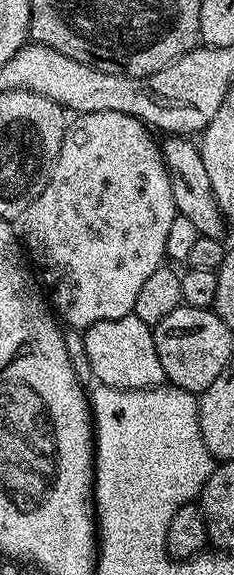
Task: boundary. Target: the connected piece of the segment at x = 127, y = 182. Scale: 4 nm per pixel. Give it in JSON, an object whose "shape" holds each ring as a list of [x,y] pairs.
{"shape":[[[96,111],[95,113],[83,113],[75,116],[69,122],[62,140],[62,146],[58,152],[58,158],[54,160],[54,166],[44,191],[40,191],[40,195],[30,204],[28,211],[21,218],[20,233],[24,238],[25,252],[28,254],[33,268],[36,270],[37,276],[48,294],[48,301],[52,306],[53,312],[63,322],[66,320],[65,324],[71,329],[85,331],[90,326],[101,321],[131,316],[136,307],[136,294],[140,292],[144,279],[148,279],[148,275],[152,275],[152,271],[163,268],[164,262],[167,260],[168,230],[172,228],[172,219],[176,216],[176,210],[174,196],[172,195],[170,172],[166,169],[166,162],[162,160],[159,142],[157,140],[154,142],[150,138],[149,132],[151,133],[151,130],[143,122],[138,121],[132,115],[126,115],[120,111]]]}

